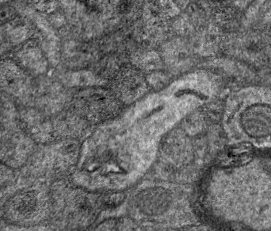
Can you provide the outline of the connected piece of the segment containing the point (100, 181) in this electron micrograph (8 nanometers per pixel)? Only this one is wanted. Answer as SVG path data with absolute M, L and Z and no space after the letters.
M195 67L187 73L173 77L171 82L159 91L150 90L136 102L124 106L117 117L92 127L88 134L82 138L78 162L69 174L71 182L75 186L91 192L129 192L149 175L152 166L158 160L159 146L163 137L179 126L186 116L202 109L211 101L222 98L226 91L225 79L220 74L203 67Z

